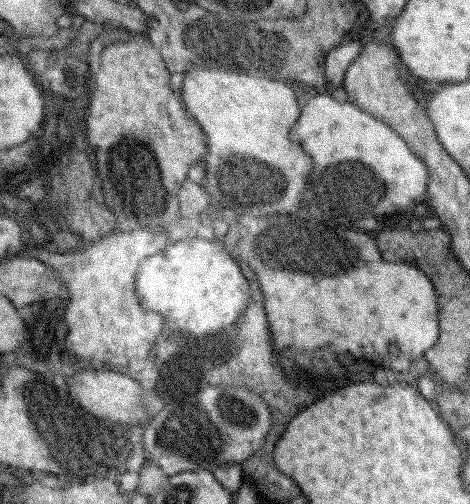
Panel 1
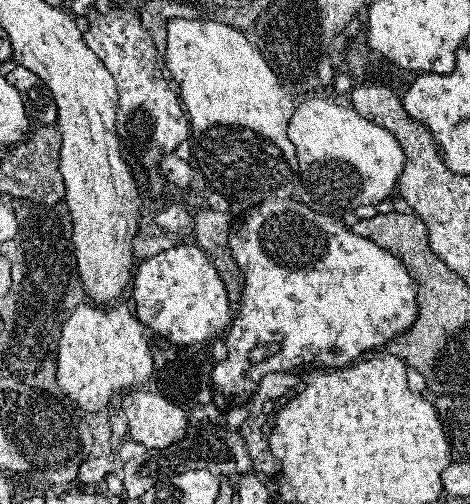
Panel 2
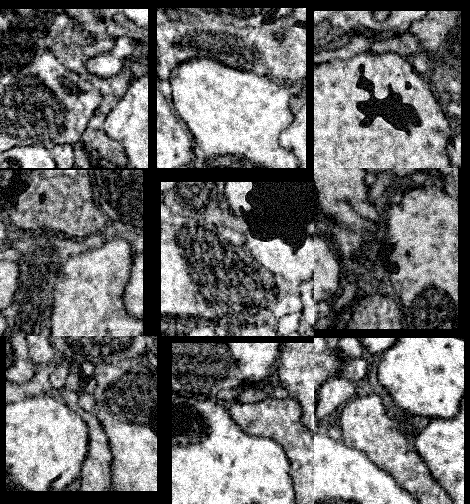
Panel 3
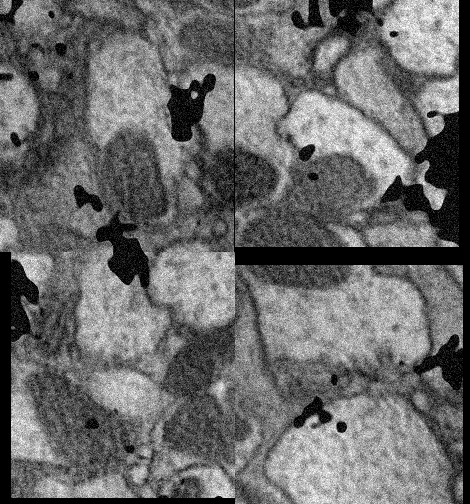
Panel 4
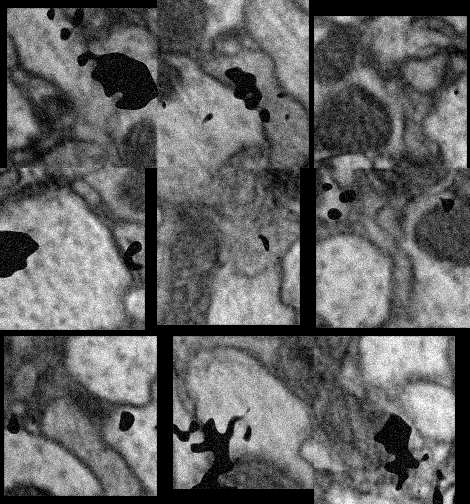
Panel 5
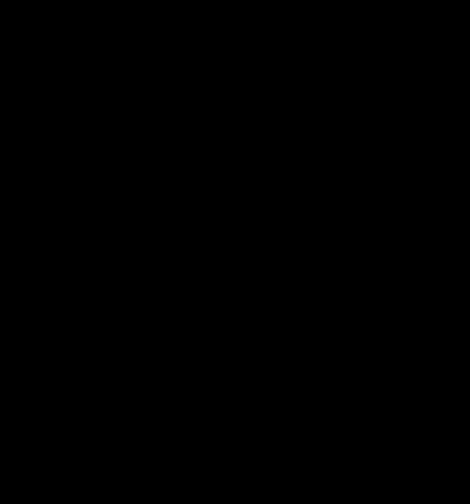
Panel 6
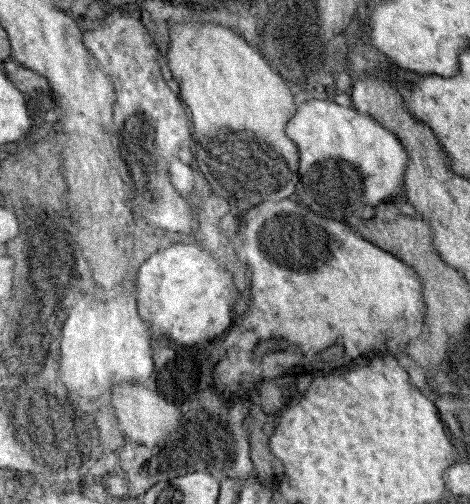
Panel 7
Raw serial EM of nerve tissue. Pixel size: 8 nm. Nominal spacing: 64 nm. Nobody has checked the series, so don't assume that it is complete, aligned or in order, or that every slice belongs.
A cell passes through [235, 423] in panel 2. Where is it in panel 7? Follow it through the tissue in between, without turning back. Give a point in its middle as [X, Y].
[238, 411]

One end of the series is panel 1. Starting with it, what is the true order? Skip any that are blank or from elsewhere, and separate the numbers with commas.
1, 4, 3, 5, 7, 2

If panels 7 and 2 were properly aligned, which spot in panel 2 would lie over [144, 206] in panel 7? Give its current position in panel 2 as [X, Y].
[144, 206]

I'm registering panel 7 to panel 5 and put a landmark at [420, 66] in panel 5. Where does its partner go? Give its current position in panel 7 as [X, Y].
[266, 386]

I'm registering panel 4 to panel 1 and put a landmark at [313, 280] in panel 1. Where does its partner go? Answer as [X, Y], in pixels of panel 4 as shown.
[305, 292]

